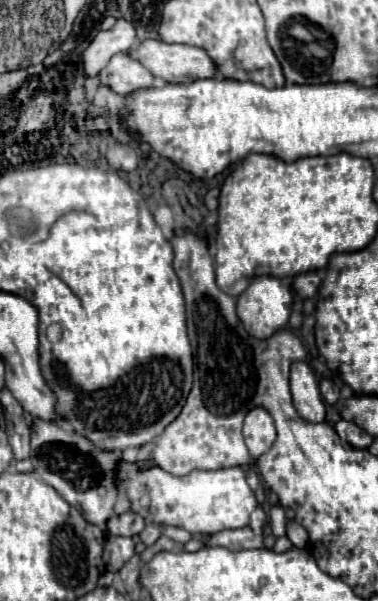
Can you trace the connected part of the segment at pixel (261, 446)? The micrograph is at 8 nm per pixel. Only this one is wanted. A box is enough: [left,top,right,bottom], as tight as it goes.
[243,409,275,457]

